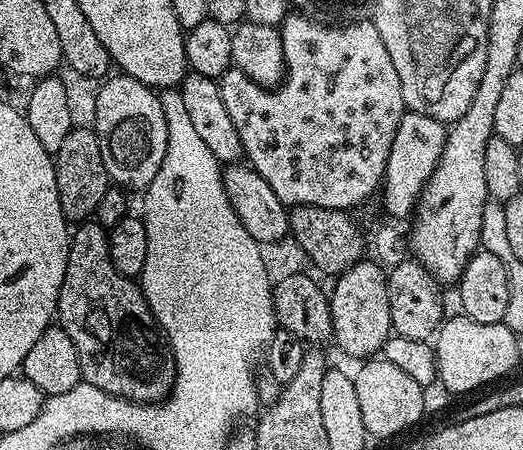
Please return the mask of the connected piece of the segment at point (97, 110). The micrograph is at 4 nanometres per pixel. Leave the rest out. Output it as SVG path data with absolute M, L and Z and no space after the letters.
M109 75L100 82L101 90L97 93L97 102L93 105L93 122L91 122L91 128L96 133L99 139L99 151L103 151L103 167L107 167L107 175L109 176L110 182L114 186L124 187L126 190L132 191L143 191L151 183L151 179L155 179L155 174L158 173L159 167L163 163L163 155L167 151L167 119L163 115L162 98L158 96L154 90L150 89L149 86L139 83L139 79L134 77L127 77L124 75Z

